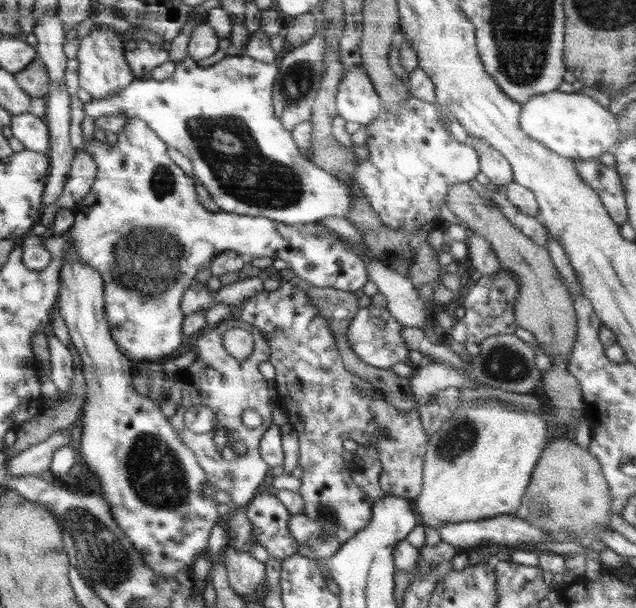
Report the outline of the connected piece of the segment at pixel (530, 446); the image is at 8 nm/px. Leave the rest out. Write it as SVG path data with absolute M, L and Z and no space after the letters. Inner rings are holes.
M496 397L476 399L468 409L456 409L440 430L429 437L423 464L423 484L416 499L416 513L422 519L422 526L439 531L447 524L462 521L478 521L502 514L516 514L521 507L523 496L532 473L550 441L547 421L531 411L519 413L514 406Z

